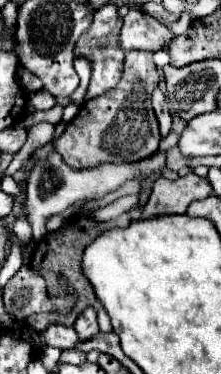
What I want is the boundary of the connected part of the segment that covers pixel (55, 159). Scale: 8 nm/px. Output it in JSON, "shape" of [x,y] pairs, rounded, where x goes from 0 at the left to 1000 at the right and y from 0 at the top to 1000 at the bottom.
{"shape":[[[267,329],[258,334],[258,356],[249,366],[204,382],[195,393],[176,393],[149,414],[149,447],[131,457],[131,484],[113,500],[122,532],[113,532],[113,586],[149,612],[149,639],[186,644],[213,628],[213,586],[240,575],[285,570],[294,559],[348,548],[348,543],[385,543],[385,537],[439,537],[466,532],[484,516],[538,505],[557,489],[575,484],[656,484],[683,463],[738,463],[756,452],[756,404],[710,404],[683,420],[656,420],[647,430],[611,430],[611,436],[557,436],[557,441],[520,441],[520,436],[457,436],[403,452],[321,452],[276,414],[249,404],[240,377],[285,356],[303,329]]]}

